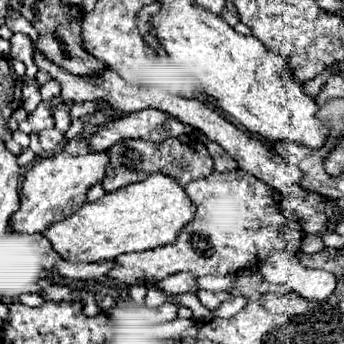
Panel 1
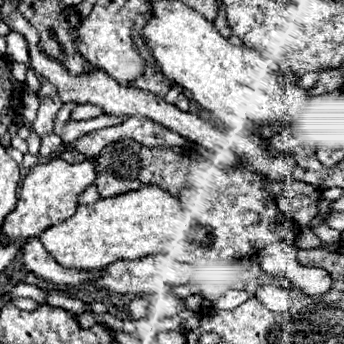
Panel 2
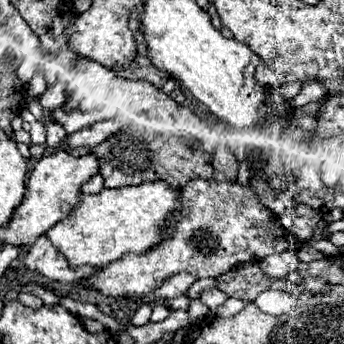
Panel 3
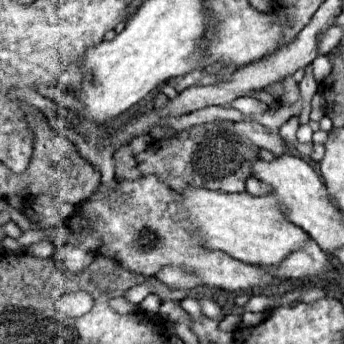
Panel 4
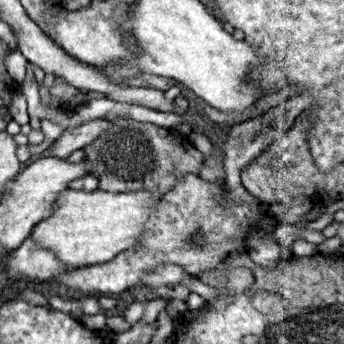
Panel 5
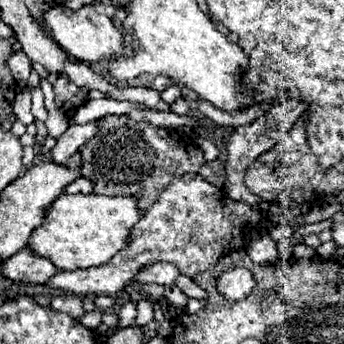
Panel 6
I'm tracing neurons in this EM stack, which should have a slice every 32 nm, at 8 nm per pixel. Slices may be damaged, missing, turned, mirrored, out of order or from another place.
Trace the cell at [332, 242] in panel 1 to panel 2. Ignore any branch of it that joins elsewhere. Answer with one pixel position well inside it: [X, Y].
[326, 235]

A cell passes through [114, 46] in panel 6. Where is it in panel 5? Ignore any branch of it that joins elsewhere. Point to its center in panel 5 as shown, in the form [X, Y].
[90, 37]

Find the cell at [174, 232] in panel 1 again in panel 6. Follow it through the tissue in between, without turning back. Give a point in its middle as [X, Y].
[81, 232]

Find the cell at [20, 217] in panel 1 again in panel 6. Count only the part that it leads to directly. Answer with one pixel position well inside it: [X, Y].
[20, 208]

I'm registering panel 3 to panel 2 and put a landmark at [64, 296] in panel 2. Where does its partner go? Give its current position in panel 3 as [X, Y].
[70, 295]

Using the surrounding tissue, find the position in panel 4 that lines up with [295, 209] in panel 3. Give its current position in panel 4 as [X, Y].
[55, 196]

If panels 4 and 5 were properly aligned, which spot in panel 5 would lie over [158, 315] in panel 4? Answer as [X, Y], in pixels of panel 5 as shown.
[187, 313]

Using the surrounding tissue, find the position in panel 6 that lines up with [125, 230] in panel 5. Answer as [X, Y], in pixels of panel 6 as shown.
[122, 232]

